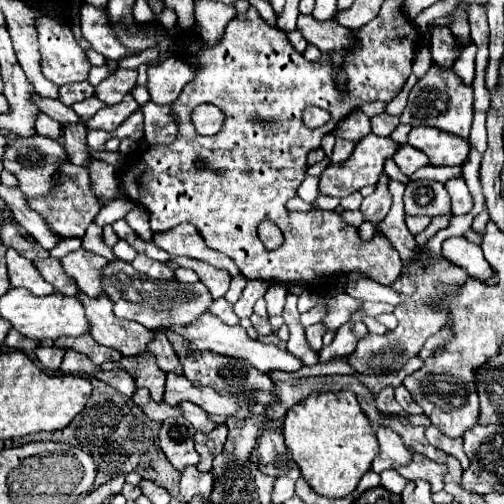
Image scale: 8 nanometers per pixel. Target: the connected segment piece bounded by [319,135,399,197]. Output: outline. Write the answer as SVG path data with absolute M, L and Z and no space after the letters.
M377 135L365 137L361 143L355 145L355 153L353 153L345 163L339 163L339 165L333 165L333 163L331 163L331 165L323 171L319 191L321 191L323 195L347 197L347 195L359 191L359 189L365 187L365 185L375 185L375 183L379 181L379 175L383 173L385 161L387 161L389 157L393 157L397 149L399 149L399 145L397 145L391 137L377 137Z

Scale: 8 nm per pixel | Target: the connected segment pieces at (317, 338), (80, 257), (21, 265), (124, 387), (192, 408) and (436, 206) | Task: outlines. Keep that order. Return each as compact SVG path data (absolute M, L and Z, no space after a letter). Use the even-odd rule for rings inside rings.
M311 325L311 327L307 327L307 341L309 341L309 345L315 351L321 351L321 347L323 347L321 339L323 339L323 335L325 335L323 325Z
M77 249L61 259L63 269L77 281L79 289L89 297L101 297L103 291L103 273L101 269L107 265L107 259L93 255L91 251Z
M13 247L7 249L7 271L9 271L11 287L25 287L33 295L51 295L51 293L55 293L55 287L51 287L51 283L47 283L39 275L33 261L19 255Z
M113 369L113 371L101 371L101 377L97 377L101 381L105 381L107 385L115 387L117 391L121 391L123 395L133 395L135 393L135 381L131 379L131 375L123 369Z
M183 401L183 403L179 403L179 407L181 407L181 411L183 411L183 417L185 417L197 431L209 433L211 429L217 427L217 423L213 423L213 421L209 419L209 415L207 415L199 405L189 403L189 401Z
M411 181L403 195L405 215L437 217L451 211L447 189L437 181Z

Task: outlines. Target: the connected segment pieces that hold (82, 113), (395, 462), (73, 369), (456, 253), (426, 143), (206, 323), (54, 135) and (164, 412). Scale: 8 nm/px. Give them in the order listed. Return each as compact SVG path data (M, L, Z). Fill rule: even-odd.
M89 97L89 99L85 99L85 101L79 101L79 103L75 103L73 105L73 109L77 111L77 115L87 123L99 109L103 109L105 107L105 103L99 99L99 97Z
M379 427L377 439L379 439L381 451L373 459L373 471L375 473L381 473L385 469L395 469L395 467L411 461L411 453L405 447L401 435L395 433L391 427Z
M72 350L66 351L63 361L60 366L60 371L64 373L81 373L89 376L94 376L96 365L84 354ZM93 366L93 367L92 367Z
M449 237L443 241L443 257L463 267L475 279L491 277L491 265L483 257L483 251L477 243L471 243L463 237Z
M413 127L409 133L409 145L423 151L431 165L463 165L469 155L469 141L457 135L447 135L447 131L435 131L435 127Z
M203 315L199 317L195 323L187 325L187 327L181 327L181 325L175 325L175 327L169 327L171 331L175 331L177 335L185 337L189 341L189 349L193 351L215 351L215 353L221 353L221 355L231 355L231 357L241 357L241 359L247 359L251 361L251 365L263 373L271 373L271 371L287 371L287 373L293 373L293 371L299 371L303 367L303 363L299 363L299 359L295 359L295 355L291 355L289 351L285 349L279 349L277 345L265 345L257 339L251 339L247 335L247 331L243 327L229 327L225 325L221 319L217 319L215 315Z
M39 113L39 119L37 119L37 133L43 135L43 137L51 137L51 139L59 139L61 133L63 133L63 125L53 121L51 117L47 117L45 113Z
M149 401L147 405L141 407L143 413L151 419L151 421L165 421L169 417L179 417L181 411L179 407L171 407L167 403L155 403L155 401Z

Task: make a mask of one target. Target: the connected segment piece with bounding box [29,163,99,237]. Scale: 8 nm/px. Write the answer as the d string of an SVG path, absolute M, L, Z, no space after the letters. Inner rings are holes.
M63 163L61 171L63 173L61 173L61 177L57 181L55 193L49 195L49 197L29 199L29 207L35 209L37 213L41 213L43 219L49 223L49 227L55 233L67 235L67 237L83 237L85 229L95 219L95 215L99 213L99 203L95 199L95 193L91 191L89 171L85 167L77 167L73 163Z

